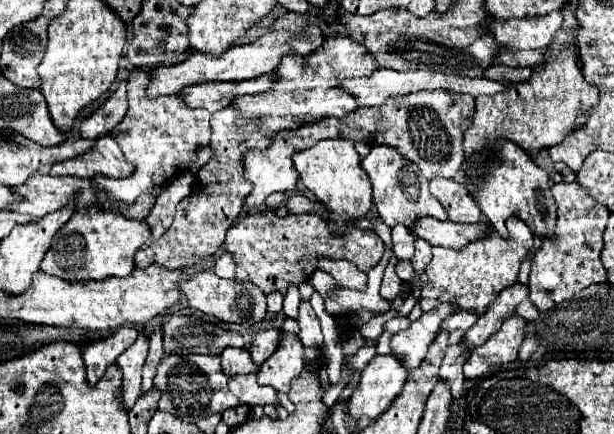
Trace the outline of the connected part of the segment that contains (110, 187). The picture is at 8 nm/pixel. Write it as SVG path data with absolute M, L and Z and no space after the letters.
M132 69L128 77L128 113L122 123L110 133L120 149L124 151L126 161L136 165L136 171L118 181L110 181L108 177L94 177L94 185L102 191L110 193L116 199L132 203L138 193L148 193L156 189L160 183L166 183L180 171L186 171L190 165L190 157L194 157L194 149L210 143L210 113L196 111L186 105L182 95L160 95L148 97L146 87L150 83L150 71Z

